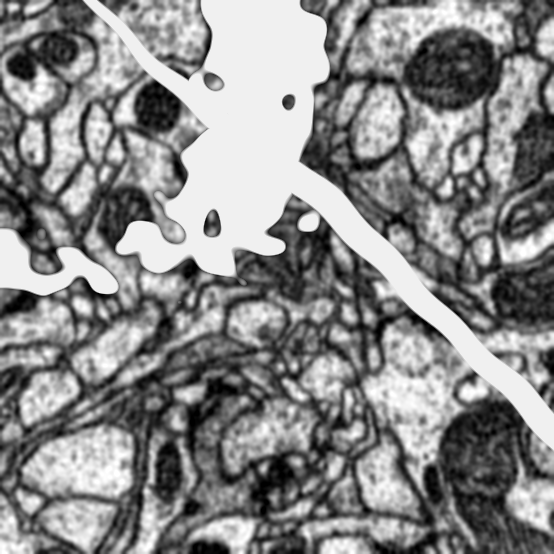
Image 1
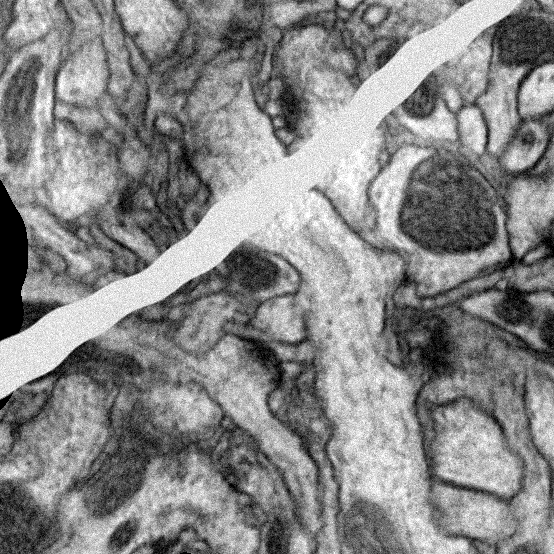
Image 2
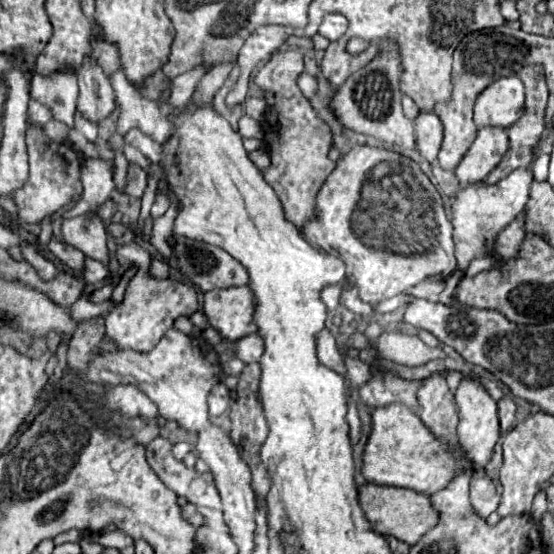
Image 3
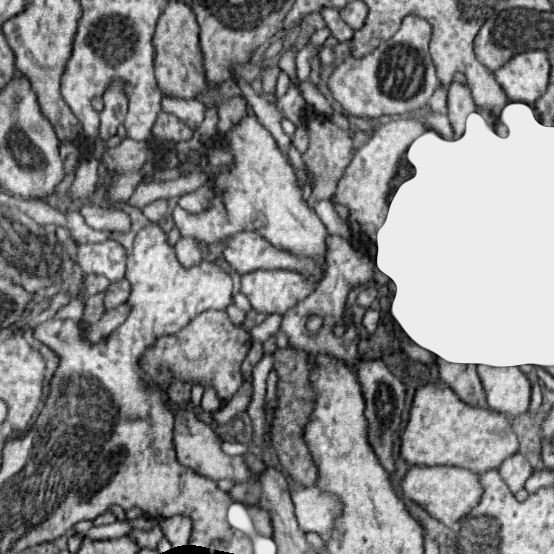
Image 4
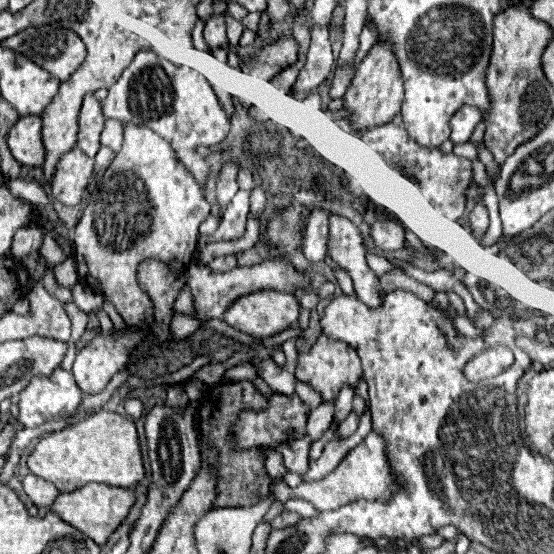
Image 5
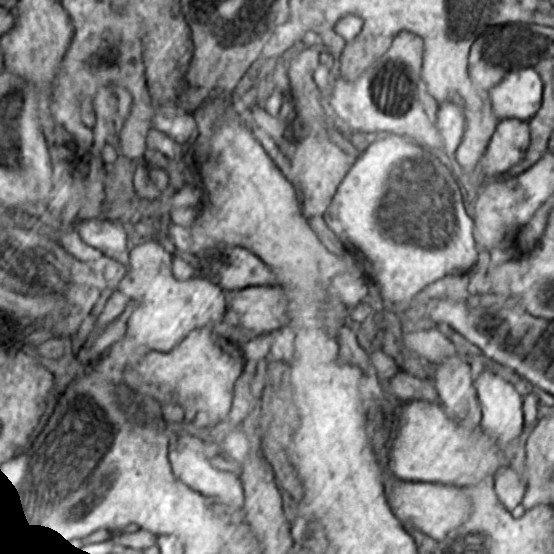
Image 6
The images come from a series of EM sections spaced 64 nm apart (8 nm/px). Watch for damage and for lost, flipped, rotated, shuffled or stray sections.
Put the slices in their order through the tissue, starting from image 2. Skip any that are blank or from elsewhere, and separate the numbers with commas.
2, 3, 6, 4, 5, 1

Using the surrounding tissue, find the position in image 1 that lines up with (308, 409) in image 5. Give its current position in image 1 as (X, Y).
(311, 420)

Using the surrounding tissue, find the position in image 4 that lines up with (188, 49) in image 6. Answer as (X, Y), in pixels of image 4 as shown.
(195, 33)

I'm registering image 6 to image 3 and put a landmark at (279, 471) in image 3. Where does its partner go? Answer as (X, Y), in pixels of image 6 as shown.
(303, 469)

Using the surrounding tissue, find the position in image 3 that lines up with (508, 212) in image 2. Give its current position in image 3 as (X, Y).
(454, 221)

